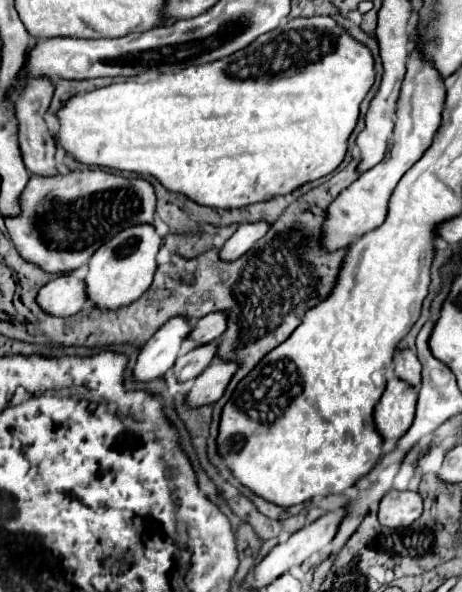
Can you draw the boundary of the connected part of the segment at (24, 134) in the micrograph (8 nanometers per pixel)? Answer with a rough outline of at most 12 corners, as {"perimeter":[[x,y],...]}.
{"perimeter":[[28,79],[16,99],[24,165],[52,177],[56,145],[44,123],[54,85]]}

